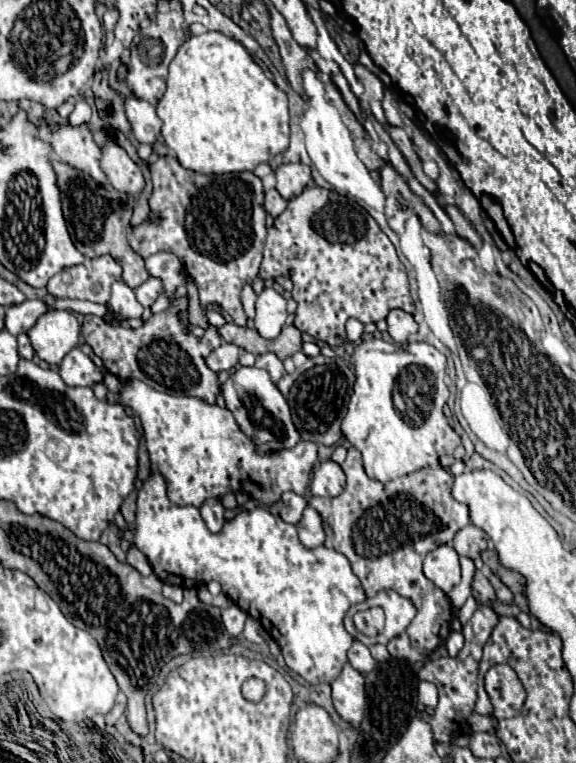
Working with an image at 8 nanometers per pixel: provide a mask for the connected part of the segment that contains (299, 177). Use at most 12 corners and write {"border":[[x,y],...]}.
{"border":[[283,164],[275,170],[277,192],[297,198],[311,182],[305,164]]}

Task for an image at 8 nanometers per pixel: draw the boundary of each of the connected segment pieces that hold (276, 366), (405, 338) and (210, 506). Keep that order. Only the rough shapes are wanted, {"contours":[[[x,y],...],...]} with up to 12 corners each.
{"contours":[[[271,352],[259,354],[255,368],[267,370],[273,382],[285,374],[283,362]],[[391,310],[387,332],[397,344],[417,334],[417,322],[403,310]],[[205,500],[201,516],[211,532],[219,532],[225,520],[221,502]]]}

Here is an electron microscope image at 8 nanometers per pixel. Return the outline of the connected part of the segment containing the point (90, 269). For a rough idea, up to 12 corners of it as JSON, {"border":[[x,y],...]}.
{"border":[[111,256],[63,268],[49,280],[55,298],[107,304],[121,280]]}

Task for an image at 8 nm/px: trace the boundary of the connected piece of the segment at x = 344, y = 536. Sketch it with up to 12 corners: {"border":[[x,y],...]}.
{"border":[[357,448],[337,498],[309,498],[367,596],[417,616],[391,656],[423,660],[451,602],[421,564],[469,524],[445,468],[383,484]]}

